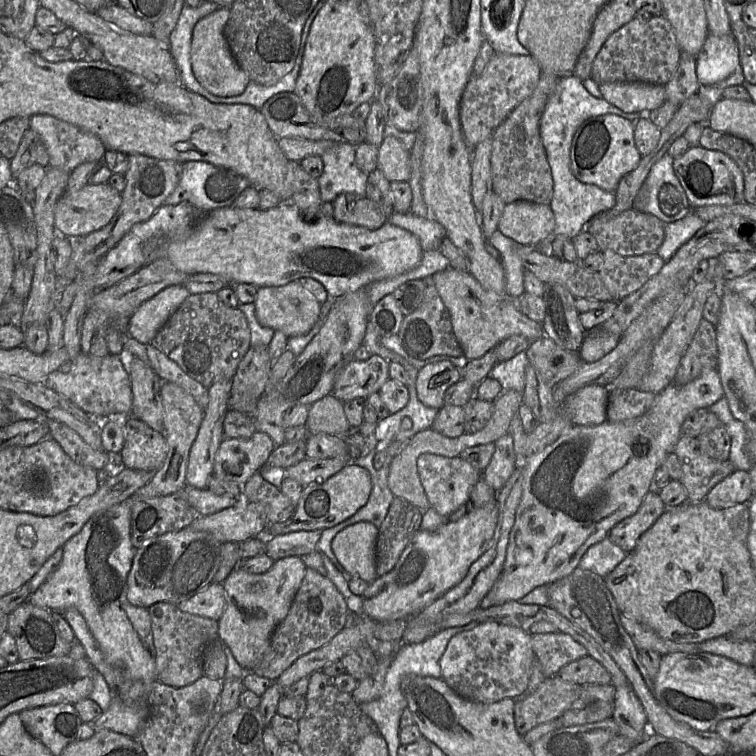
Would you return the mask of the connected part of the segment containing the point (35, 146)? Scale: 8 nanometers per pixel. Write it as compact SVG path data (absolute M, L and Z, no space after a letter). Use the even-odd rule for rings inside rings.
M28 129L21 139L15 156L10 159L13 177L16 178L24 169L33 164L48 167L49 155L39 136Z

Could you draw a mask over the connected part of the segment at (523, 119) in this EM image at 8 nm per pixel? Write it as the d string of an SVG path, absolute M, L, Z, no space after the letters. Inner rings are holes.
M542 72L533 93L511 112L492 135L493 191L505 204L530 201L550 205L552 201L554 181L540 134L540 123L546 103L555 91L558 81L557 76Z

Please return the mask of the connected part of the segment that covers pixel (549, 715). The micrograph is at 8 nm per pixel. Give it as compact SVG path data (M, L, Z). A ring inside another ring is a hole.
M559 676L547 678L528 697L516 700L514 722L523 736L545 722L555 721L578 698L581 685L567 682Z

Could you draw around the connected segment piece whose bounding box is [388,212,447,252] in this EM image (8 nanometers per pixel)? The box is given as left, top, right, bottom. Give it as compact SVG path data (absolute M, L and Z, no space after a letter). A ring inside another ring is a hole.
M394 212L388 221L414 234L424 252L440 249L442 240L447 236L445 228L432 217L422 218L411 212Z

